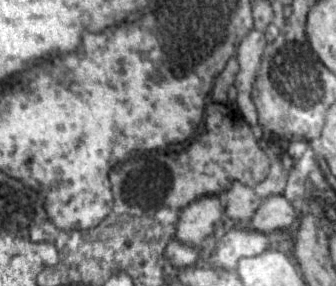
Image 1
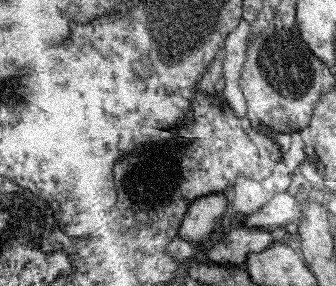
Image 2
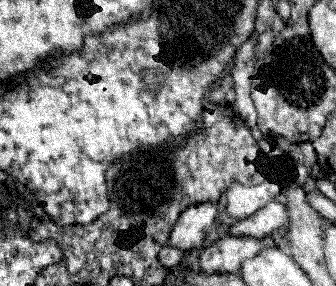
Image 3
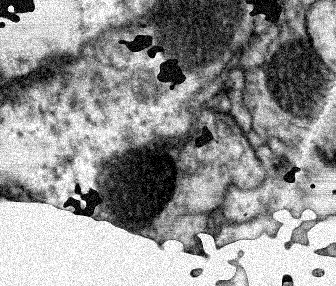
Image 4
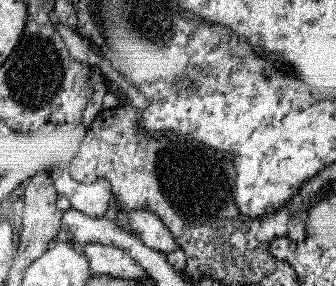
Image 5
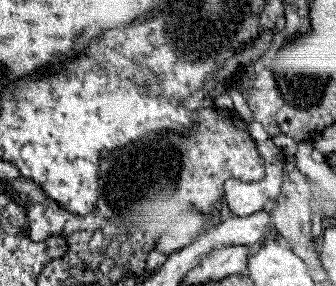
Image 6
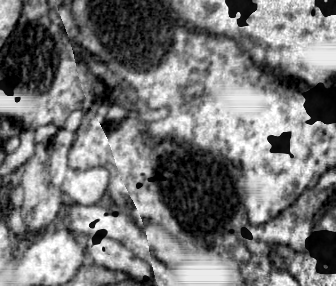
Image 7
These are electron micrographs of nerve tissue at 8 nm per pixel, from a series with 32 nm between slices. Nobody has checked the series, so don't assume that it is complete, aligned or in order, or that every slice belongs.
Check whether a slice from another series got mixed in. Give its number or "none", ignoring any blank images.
none

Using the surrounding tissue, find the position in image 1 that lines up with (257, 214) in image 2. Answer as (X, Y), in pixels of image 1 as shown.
(250, 220)

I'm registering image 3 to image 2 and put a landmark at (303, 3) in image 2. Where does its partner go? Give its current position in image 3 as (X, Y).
(315, 13)

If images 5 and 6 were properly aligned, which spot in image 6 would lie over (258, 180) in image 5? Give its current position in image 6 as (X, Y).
(77, 180)

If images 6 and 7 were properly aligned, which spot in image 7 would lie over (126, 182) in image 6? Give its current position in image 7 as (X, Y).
(213, 193)

